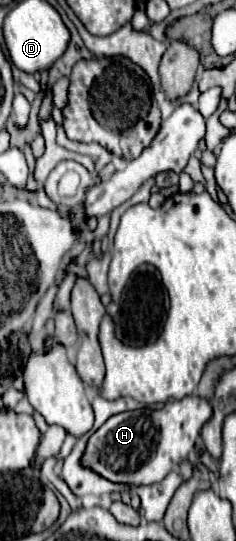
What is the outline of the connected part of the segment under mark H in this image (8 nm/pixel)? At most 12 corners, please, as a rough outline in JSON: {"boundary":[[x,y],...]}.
{"boundary":[[198,395],[112,415],[82,465],[142,487],[194,449],[212,407]]}

